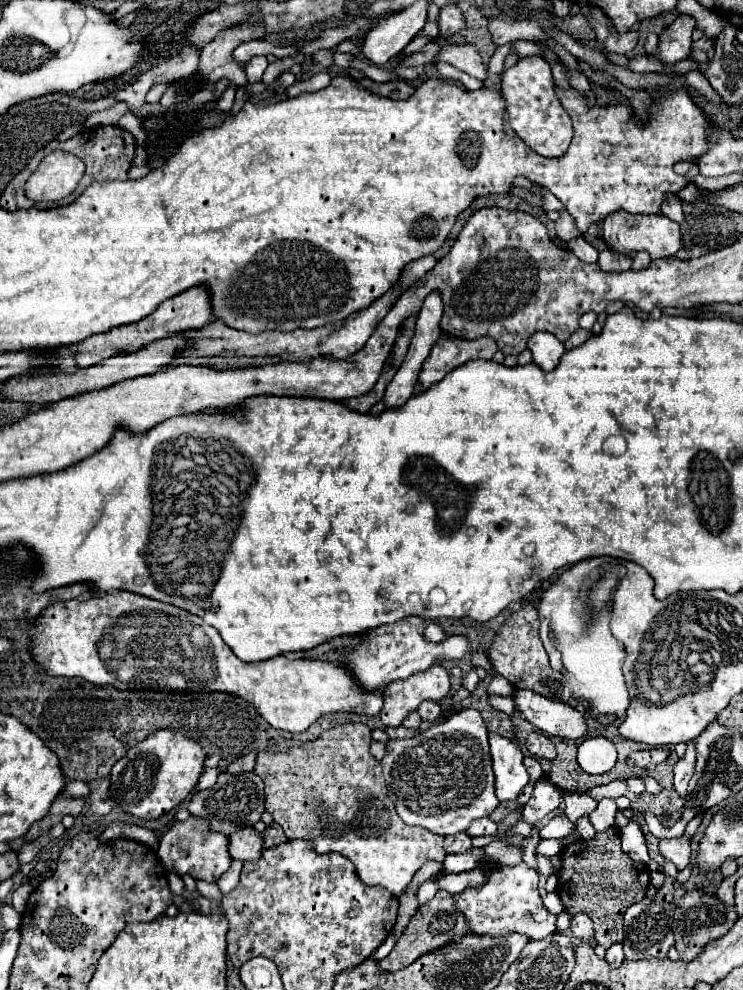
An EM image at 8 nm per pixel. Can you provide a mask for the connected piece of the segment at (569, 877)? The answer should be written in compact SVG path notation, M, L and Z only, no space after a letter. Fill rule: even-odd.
M616 826L598 832L592 840L574 840L560 850L562 866L558 870L558 896L564 904L564 912L574 918L578 912L586 914L594 922L594 938L606 950L612 944L622 942L622 918L628 906L638 904L650 886L650 872L646 864L634 862L620 848L620 830Z

